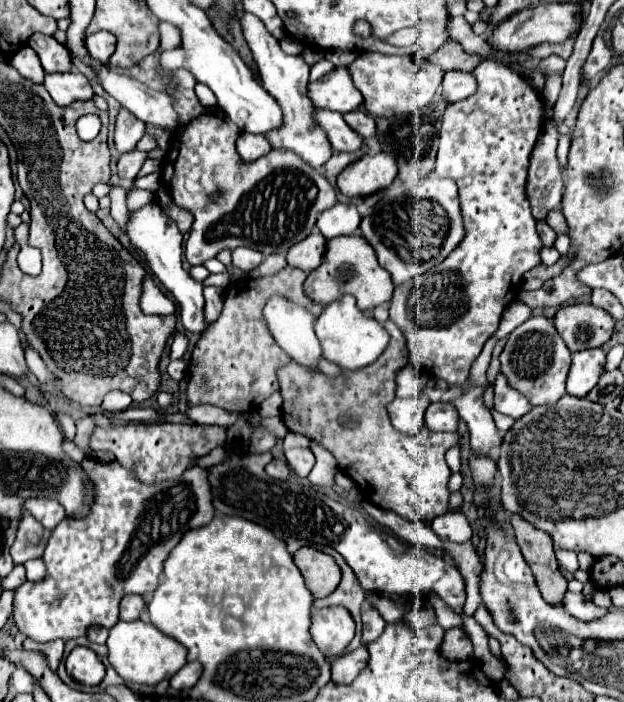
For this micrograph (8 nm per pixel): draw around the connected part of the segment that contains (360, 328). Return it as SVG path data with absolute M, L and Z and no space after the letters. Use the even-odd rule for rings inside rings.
M349 294L323 308L321 316L315 322L315 334L323 346L323 358L327 358L343 370L357 370L373 364L389 344L387 330L375 318L363 314L357 308L355 298Z

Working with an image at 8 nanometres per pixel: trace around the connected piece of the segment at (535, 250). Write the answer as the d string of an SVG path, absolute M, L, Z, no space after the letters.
M483 60L471 74L477 78L477 92L447 106L437 152L437 174L455 180L459 186L461 214L465 224L463 244L459 244L459 248L451 252L451 256L447 256L439 268L431 268L431 272L397 286L389 308L389 320L393 320L407 336L409 362L419 370L457 386L467 380L471 364L481 354L483 344L497 330L503 310L519 294L523 274L541 264L539 250L543 246L525 194L529 168L527 160L545 124L543 100L527 78L501 62Z

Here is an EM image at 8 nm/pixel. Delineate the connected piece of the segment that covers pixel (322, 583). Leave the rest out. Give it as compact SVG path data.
M299 548L293 554L297 568L301 570L305 584L313 598L325 598L331 594L341 580L341 570L335 564L333 556L317 550L317 548Z

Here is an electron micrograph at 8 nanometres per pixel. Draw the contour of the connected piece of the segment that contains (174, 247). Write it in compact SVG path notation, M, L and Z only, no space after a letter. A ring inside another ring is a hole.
M151 202L139 210L129 212L129 220L125 226L125 234L129 238L129 242L139 248L149 264L149 268L153 270L153 274L163 282L163 286L173 292L173 296L177 298L179 306L181 306L181 322L185 326L187 332L203 332L205 330L205 320L203 320L203 282L191 278L191 274L187 270L183 270L181 266L181 244L183 244L183 234L179 232L177 224L161 212L161 208Z

